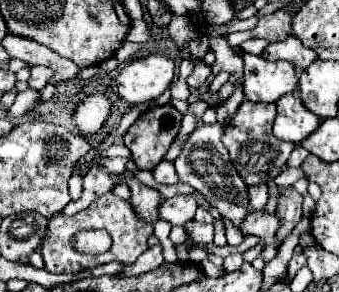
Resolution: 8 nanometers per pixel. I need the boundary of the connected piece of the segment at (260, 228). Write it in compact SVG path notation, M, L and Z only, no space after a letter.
M253 211L245 217L245 221L241 223L241 233L243 235L257 235L263 239L265 251L261 253L263 261L269 263L269 259L273 259L277 255L277 215L269 215L265 211Z

